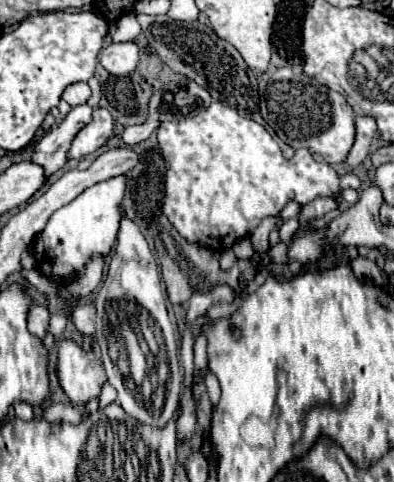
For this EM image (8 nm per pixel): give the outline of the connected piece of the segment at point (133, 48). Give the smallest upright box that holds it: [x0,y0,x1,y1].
[99,41,139,75]

